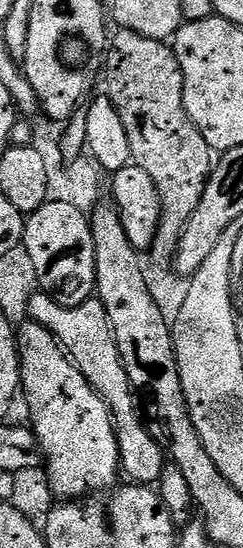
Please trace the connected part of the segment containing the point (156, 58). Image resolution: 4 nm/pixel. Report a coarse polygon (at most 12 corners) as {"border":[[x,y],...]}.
{"border":[[118,30],[103,83],[159,189],[165,261],[215,166],[168,42]]}

